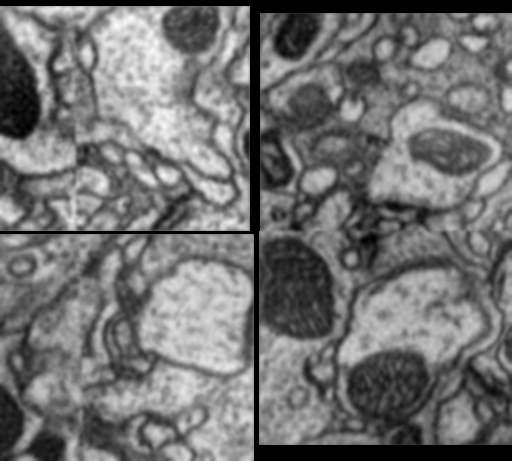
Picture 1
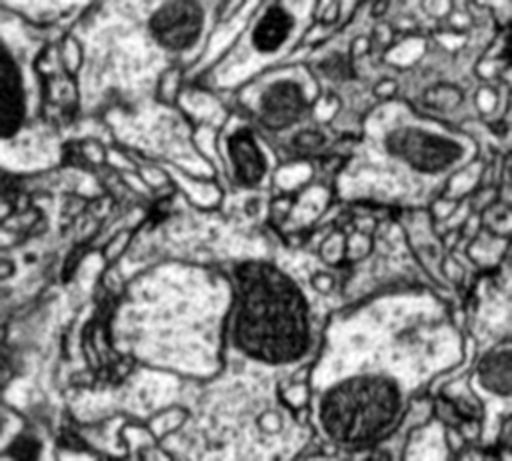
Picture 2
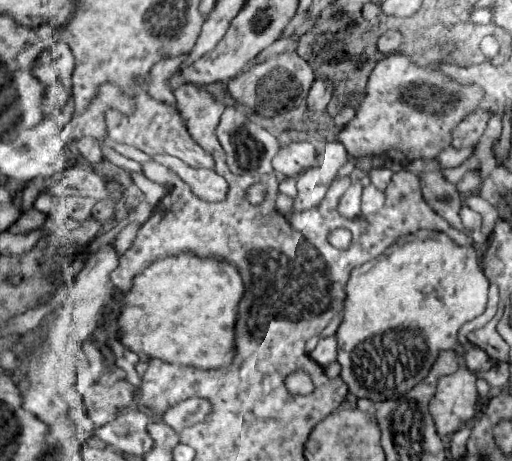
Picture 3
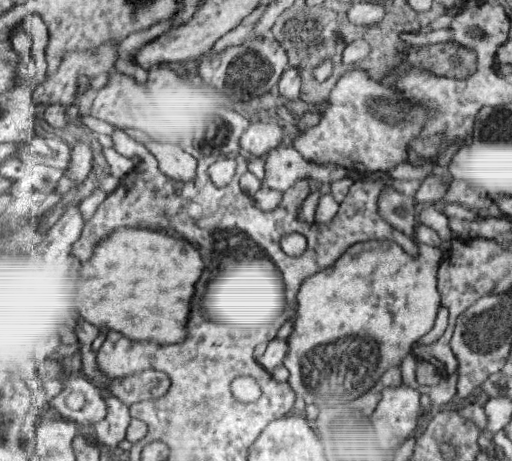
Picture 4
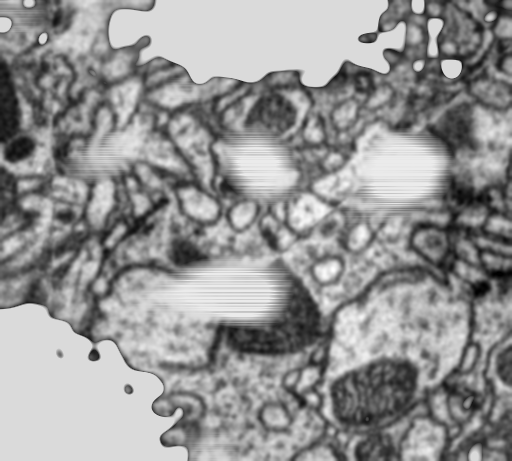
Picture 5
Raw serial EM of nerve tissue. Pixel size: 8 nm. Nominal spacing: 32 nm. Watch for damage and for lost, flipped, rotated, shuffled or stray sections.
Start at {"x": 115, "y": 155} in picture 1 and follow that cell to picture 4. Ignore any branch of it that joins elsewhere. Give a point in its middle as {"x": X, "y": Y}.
{"x": 56, "y": 114}

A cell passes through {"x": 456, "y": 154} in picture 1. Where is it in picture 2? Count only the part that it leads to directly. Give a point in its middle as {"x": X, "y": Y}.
{"x": 402, "y": 162}

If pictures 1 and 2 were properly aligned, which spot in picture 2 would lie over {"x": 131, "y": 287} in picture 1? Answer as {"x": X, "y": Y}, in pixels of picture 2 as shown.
{"x": 110, "y": 289}

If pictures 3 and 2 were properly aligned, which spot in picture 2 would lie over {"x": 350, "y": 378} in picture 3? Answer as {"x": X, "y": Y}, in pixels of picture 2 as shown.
{"x": 320, "y": 421}

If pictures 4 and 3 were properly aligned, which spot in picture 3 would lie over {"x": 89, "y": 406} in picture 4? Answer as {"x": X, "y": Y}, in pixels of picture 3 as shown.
{"x": 135, "y": 434}

